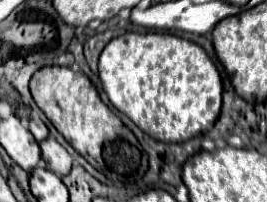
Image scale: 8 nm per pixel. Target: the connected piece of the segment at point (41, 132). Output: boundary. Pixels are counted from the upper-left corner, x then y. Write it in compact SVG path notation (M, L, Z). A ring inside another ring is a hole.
M31 117L31 121L29 121L29 131L33 133L33 137L35 137L37 141L43 141L43 139L49 135L47 125L45 125L39 117Z

